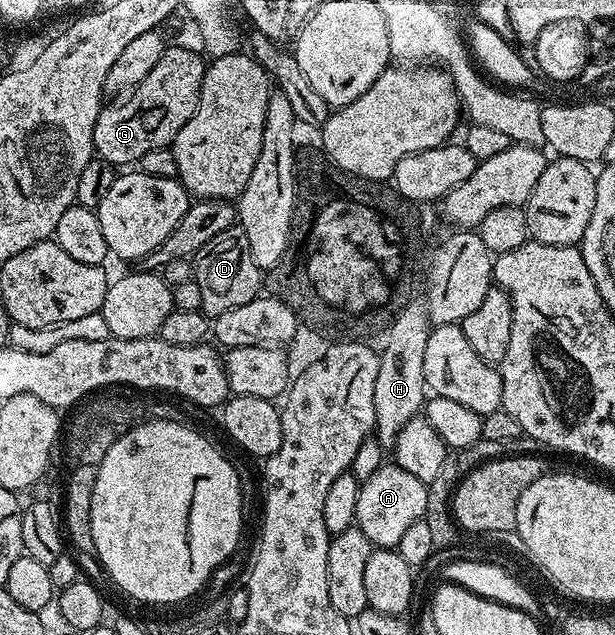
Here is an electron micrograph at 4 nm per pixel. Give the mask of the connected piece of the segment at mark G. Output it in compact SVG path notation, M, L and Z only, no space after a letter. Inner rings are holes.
M169 46L160 62L137 88L131 90L120 103L122 105L110 103L98 113L96 127L93 128L95 154L115 167L128 167L132 162L141 162L149 151L169 148L180 128L198 109L205 66L206 61L201 54Z

